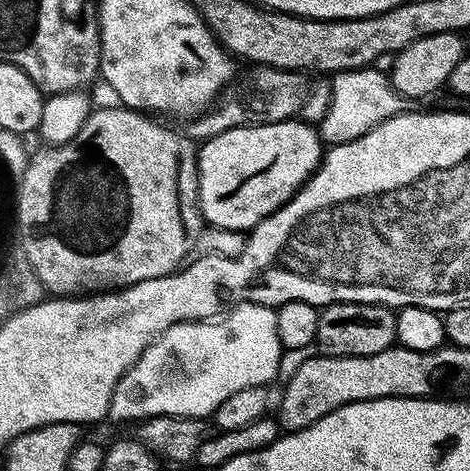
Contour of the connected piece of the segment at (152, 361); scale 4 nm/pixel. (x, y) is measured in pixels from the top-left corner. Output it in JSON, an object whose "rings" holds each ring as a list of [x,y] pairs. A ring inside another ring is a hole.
{"rings":[[[242,302],[238,306],[232,307],[227,315],[219,320],[209,320],[207,322],[178,322],[160,337],[146,352],[142,352],[140,361],[137,365],[131,366],[122,376],[122,380],[116,386],[115,401],[119,403],[114,410],[114,418],[120,422],[139,423],[145,418],[161,418],[170,416],[171,418],[208,418],[215,415],[218,404],[226,400],[226,396],[234,396],[234,392],[242,392],[242,388],[254,388],[255,386],[268,386],[272,378],[272,342],[274,346],[274,310],[270,306],[259,306],[253,302]]]}

